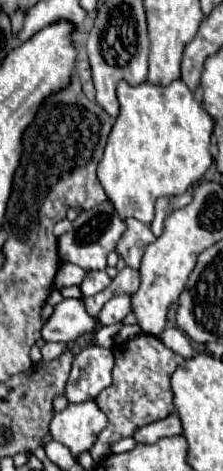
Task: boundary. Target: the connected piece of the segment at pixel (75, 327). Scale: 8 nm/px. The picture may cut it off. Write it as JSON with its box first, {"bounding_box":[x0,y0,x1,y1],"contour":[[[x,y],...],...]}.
{"bounding_box":[42,299,98,343],"contour":[[[64,299],[54,307],[54,313],[42,327],[44,341],[70,343],[98,327],[94,317],[88,317],[84,303],[78,299]]]}

